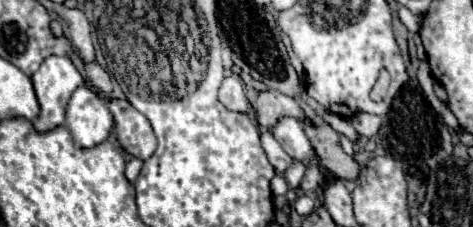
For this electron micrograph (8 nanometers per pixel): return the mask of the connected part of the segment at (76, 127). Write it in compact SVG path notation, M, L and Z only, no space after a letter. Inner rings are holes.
M80 86L66 108L66 128L78 148L92 148L104 142L112 130L114 118L108 104L90 88Z

